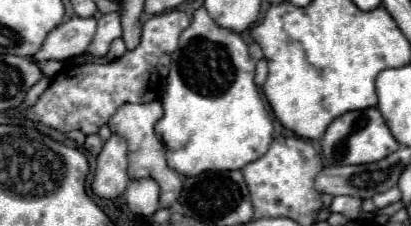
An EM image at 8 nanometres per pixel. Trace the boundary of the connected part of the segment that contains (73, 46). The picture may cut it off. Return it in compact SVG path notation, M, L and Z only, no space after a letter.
M71 16L61 26L49 32L45 44L33 56L33 60L35 62L47 62L47 60L63 62L63 60L79 56L91 44L95 36L95 28L97 28L97 20L93 16L91 18Z

